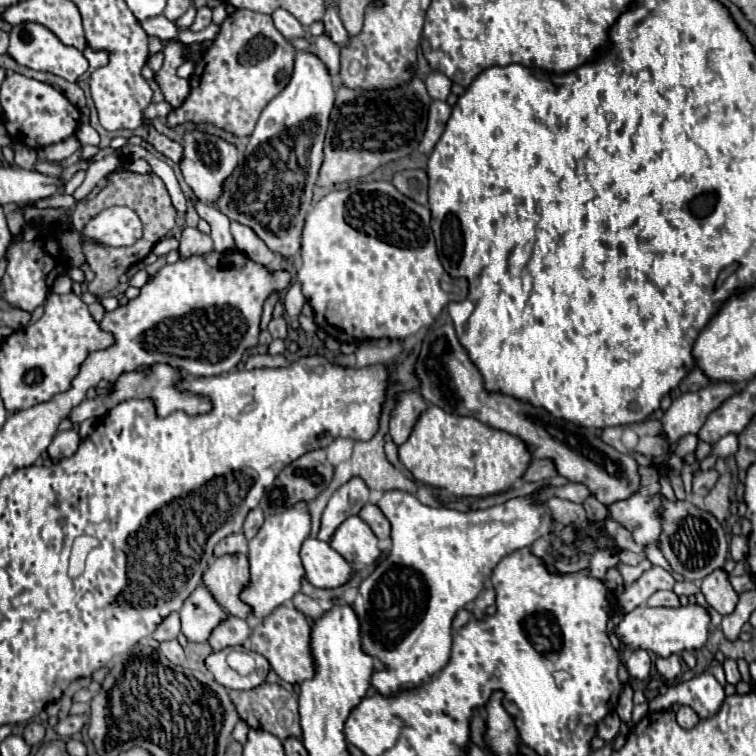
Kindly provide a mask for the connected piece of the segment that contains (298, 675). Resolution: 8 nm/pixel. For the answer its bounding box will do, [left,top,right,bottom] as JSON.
[250,605,314,683]

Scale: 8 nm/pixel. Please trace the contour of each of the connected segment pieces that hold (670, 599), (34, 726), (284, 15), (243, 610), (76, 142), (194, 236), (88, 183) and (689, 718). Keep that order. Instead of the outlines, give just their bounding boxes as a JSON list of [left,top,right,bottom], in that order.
[[646,591,680,607],[24,721,46,745],[272,9,308,41],[204,555,252,619],[38,135,82,163],[178,227,214,259],[74,151,122,199],[676,707,700,729]]

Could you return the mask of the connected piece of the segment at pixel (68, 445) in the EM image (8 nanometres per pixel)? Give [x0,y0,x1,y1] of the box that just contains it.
[48,431,80,459]

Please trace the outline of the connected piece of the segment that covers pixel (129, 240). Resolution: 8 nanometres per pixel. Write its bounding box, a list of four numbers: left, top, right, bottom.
[80,207,142,247]

